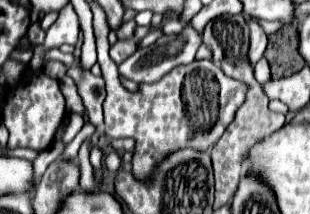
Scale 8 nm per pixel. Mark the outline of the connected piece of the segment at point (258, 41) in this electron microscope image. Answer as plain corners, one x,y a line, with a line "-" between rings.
250,19
250,61
252,65
264,55
266,41
268,41
268,35
260,27
258,19

